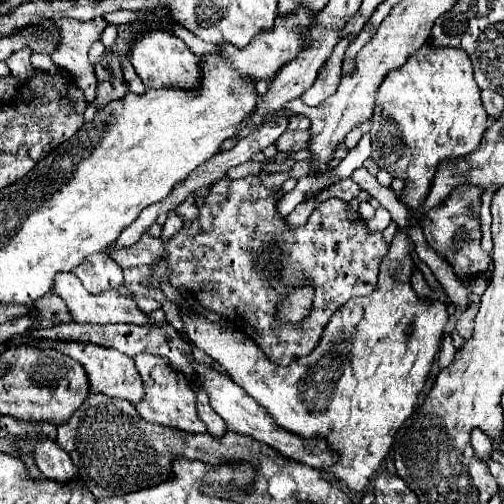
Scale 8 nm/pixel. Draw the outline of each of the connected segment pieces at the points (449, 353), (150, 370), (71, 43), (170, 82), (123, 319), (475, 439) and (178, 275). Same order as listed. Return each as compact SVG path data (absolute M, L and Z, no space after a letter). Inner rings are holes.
M444 333L444 335L442 335L442 347L440 347L440 353L438 353L440 367L442 367L442 369L448 367L450 361L454 359L454 355L456 355L456 347L452 345L452 337L450 337L450 333Z
M140 353L134 357L134 361L146 391L144 401L136 405L136 411L140 413L140 417L150 423L166 425L184 433L204 433L206 425L196 413L196 393L190 389L186 377L178 373L172 365L168 365L168 361L164 361L162 357L154 357L150 353Z
M60 19L60 45L50 55L56 65L68 69L74 75L74 81L86 93L88 103L92 103L96 91L96 75L88 61L88 49L100 39L106 25L108 23L104 19L82 23L74 19Z
M148 31L138 35L138 39L132 43L132 51L130 51L130 63L136 69L138 77L142 79L142 83L146 87L178 87L178 89L186 89L186 91L194 91L200 85L200 59L188 49L188 45L174 37L172 33L164 33L164 31Z
M58 273L54 279L54 291L58 297L62 297L66 301L74 321L78 321L78 323L134 323L134 325L152 325L152 327L160 325L160 323L148 319L146 313L134 303L132 297L124 297L114 289L100 293L100 295L90 295L74 273Z
M474 431L472 433L472 447L476 449L478 457L488 457L488 453L490 453L490 439L486 435L482 435L482 431Z
M248 175L236 181L224 177L216 183L216 193L212 191L208 193L208 197L196 197L200 217L192 223L186 223L176 237L172 237L170 241L162 241L160 237L154 239L150 237L150 233L146 233L134 247L114 253L112 259L122 269L126 269L136 265L150 265L152 261L166 257L170 263L169 282L172 287L186 287L190 293L194 293L192 297L204 307L226 317L232 327L240 327L240 331L244 331L250 339L254 339L254 343L258 343L258 347L272 363L290 365L298 357L308 355L318 345L326 321L344 301L356 295L370 295L374 291L374 285L378 281L378 267L388 253L388 245L382 239L380 231L368 231L360 213L348 211L346 203L336 197L320 201L316 205L316 211L312 211L308 223L300 229L288 229L286 221L278 217L278 199L280 197L276 195L276 191L272 193L270 189L266 189L256 175ZM302 281L310 281L310 285L314 285L314 309L304 323L280 325L278 319L274 319L276 301Z

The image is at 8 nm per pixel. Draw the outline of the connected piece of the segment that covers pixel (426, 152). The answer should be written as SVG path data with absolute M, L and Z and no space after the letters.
M422 45L418 53L414 53L408 63L392 71L376 93L376 109L370 119L372 123L372 159L380 169L386 169L394 179L404 179L406 187L400 197L408 205L408 209L422 209L422 201L428 197L430 185L434 181L434 173L440 161L460 159L474 151L480 145L484 131L488 129L488 115L480 101L480 89L472 77L470 57L462 49L446 47L438 49L434 45Z

